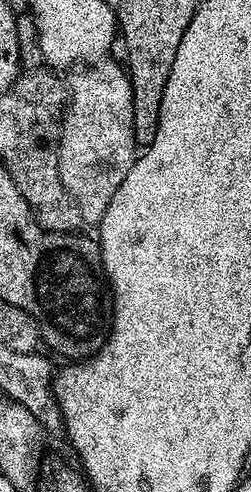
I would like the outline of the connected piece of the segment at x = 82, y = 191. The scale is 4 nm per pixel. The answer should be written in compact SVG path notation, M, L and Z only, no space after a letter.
M111 60L88 64L69 81L69 100L59 134L61 183L73 203L77 203L77 211L81 211L87 227L98 226L105 207L109 207L117 187L121 187L121 179L129 175L129 167L133 167L137 156L131 78L120 62L118 65Z

